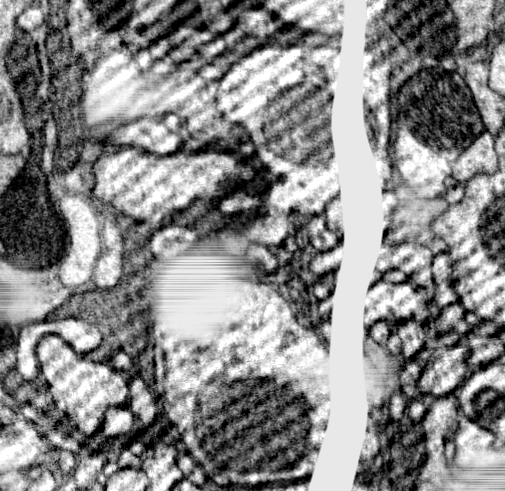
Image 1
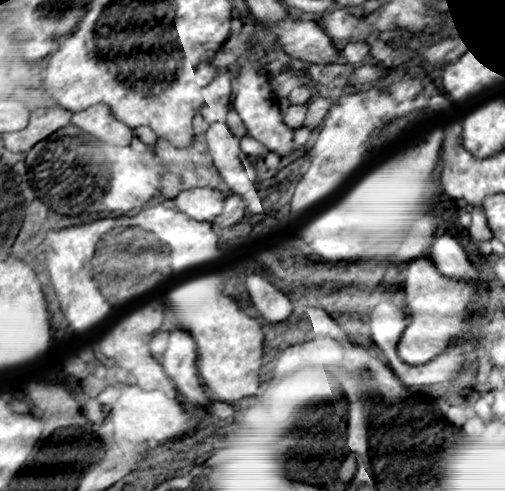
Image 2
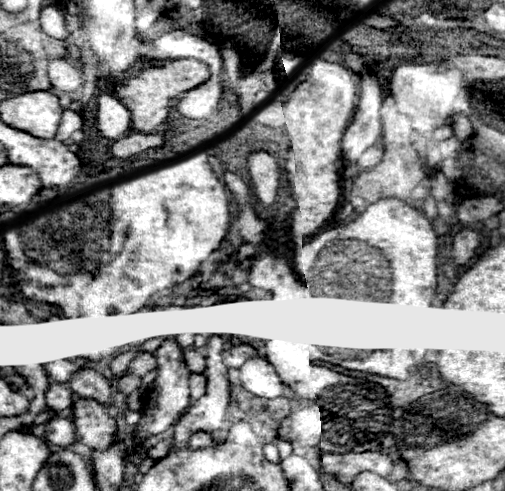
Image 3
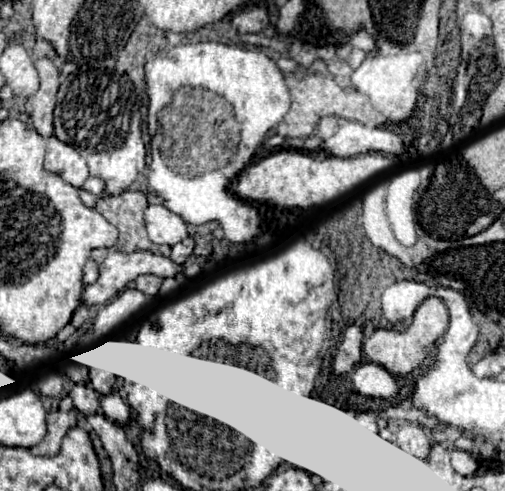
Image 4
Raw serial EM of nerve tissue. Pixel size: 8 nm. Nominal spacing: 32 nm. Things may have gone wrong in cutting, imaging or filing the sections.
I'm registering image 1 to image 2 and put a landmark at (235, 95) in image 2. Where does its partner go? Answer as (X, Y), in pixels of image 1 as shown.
(414, 287)

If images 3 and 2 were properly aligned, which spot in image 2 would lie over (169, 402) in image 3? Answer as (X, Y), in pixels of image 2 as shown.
(251, 96)

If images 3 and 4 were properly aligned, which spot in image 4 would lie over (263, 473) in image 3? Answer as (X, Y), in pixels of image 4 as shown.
(65, 203)

